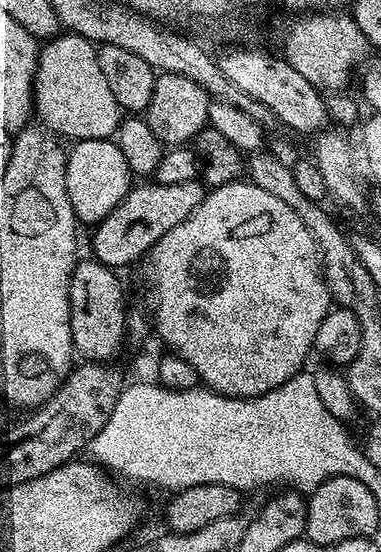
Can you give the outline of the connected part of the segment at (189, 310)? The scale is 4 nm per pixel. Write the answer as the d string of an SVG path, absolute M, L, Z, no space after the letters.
M237 181L221 187L213 187L205 194L202 205L198 205L198 209L194 209L194 213L190 213L186 221L174 225L170 233L166 233L153 245L146 256L147 263L148 275L152 278L152 295L156 298L155 334L156 331L160 334L160 339L168 346L165 348L169 352L181 355L186 361L190 361L197 380L203 386L211 387L219 395L253 399L262 393L270 393L270 389L278 389L278 385L290 381L290 377L299 375L305 370L304 362L308 359L308 350L311 352L316 346L318 325L322 325L322 321L328 316L330 296L328 284L324 281L316 239L310 233L310 229L302 225L302 217L298 217L298 213L294 213L294 209L290 209L286 201L278 201L278 197L266 193L266 189L254 185L251 181Z

